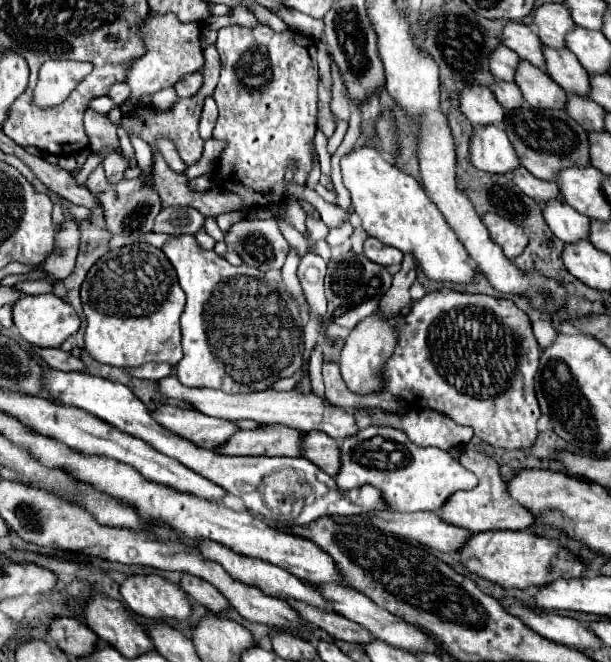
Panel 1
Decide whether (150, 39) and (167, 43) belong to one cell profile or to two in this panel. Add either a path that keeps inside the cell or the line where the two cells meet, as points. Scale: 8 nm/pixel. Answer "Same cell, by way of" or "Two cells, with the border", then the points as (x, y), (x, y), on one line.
Same cell, by way of (159, 42)

